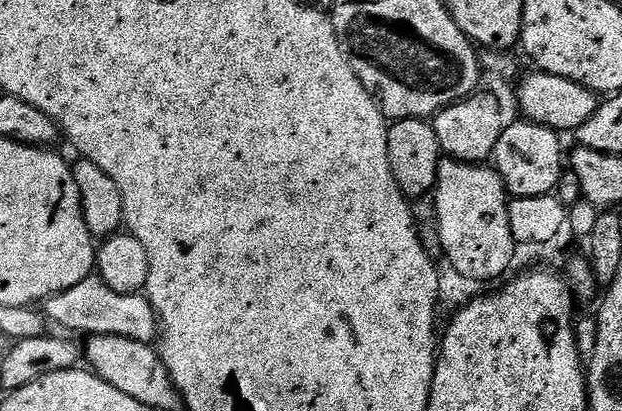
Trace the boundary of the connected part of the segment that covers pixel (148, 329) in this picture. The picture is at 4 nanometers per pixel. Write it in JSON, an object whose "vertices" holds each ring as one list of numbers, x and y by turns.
{"vertices":[[96,274,83,278,83,282,79,282,79,286,71,286,71,290,49,297,44,301,43,315,50,325,58,324,69,334,85,332,86,337,122,336,147,345,152,345,159,336,159,321,146,296,119,294]]}

